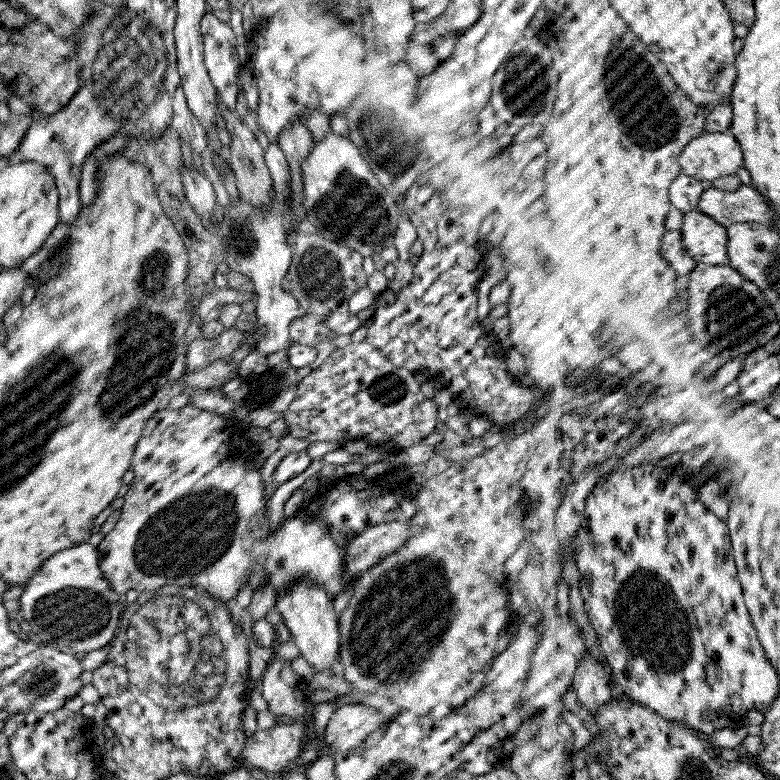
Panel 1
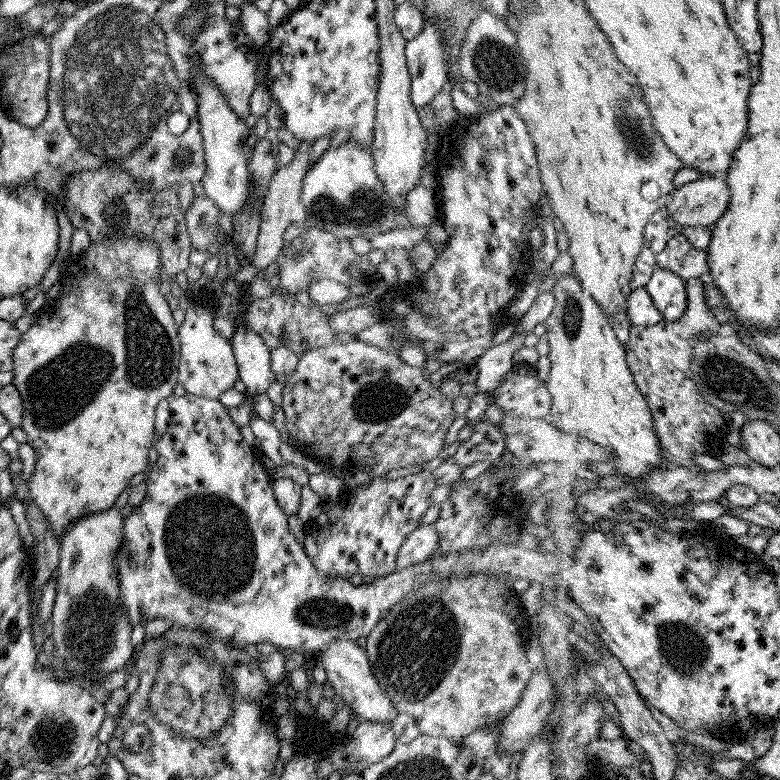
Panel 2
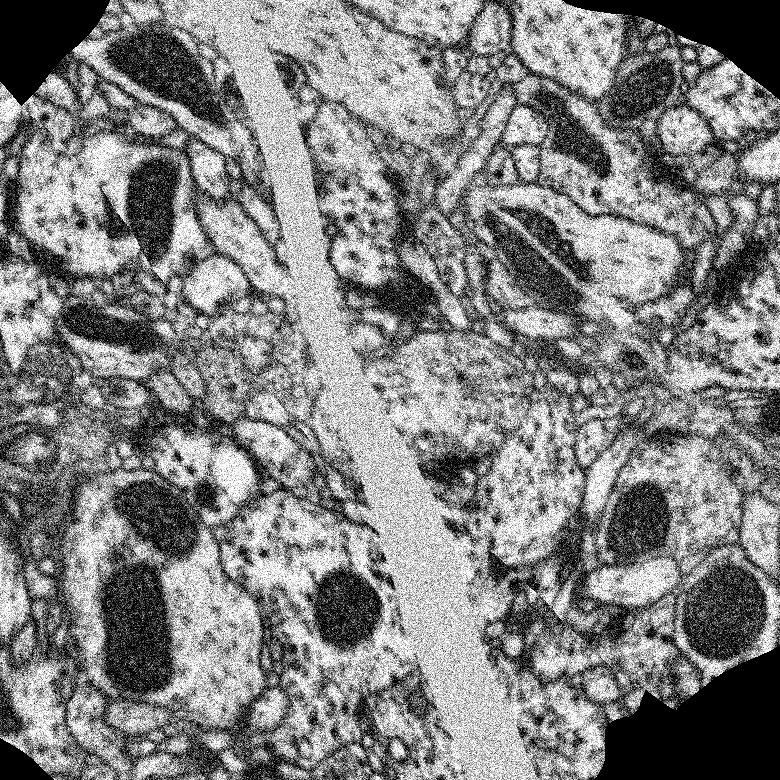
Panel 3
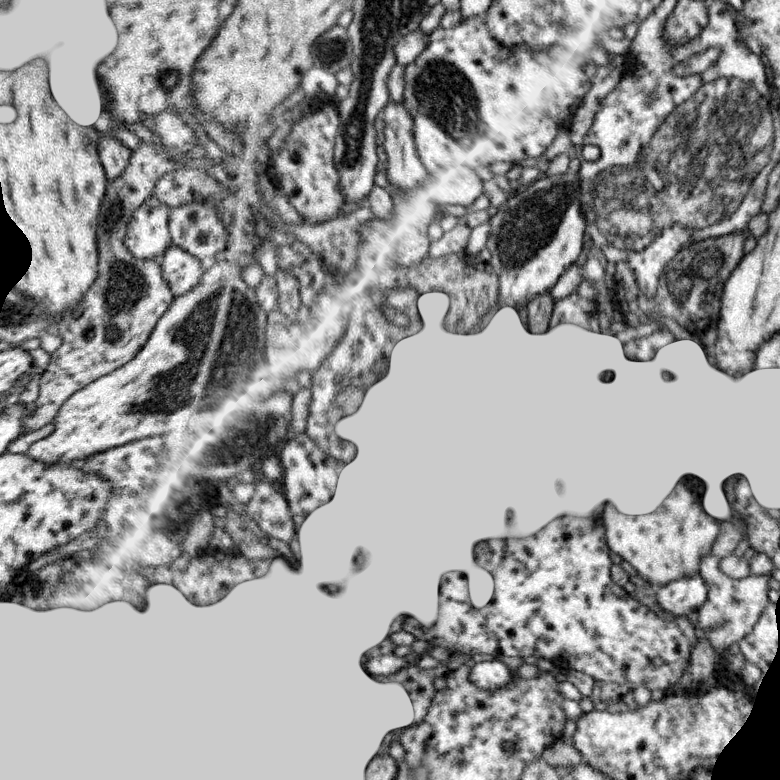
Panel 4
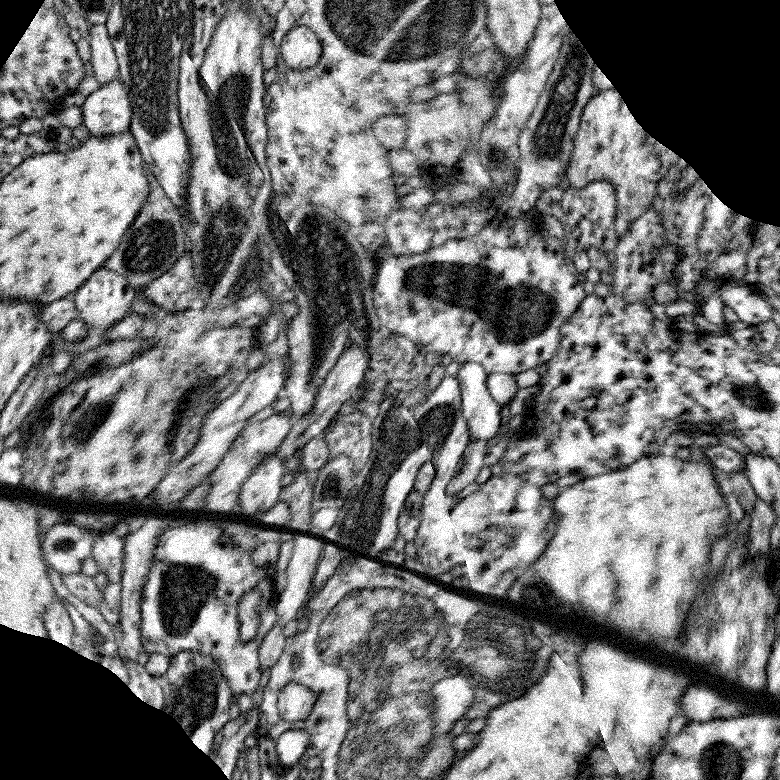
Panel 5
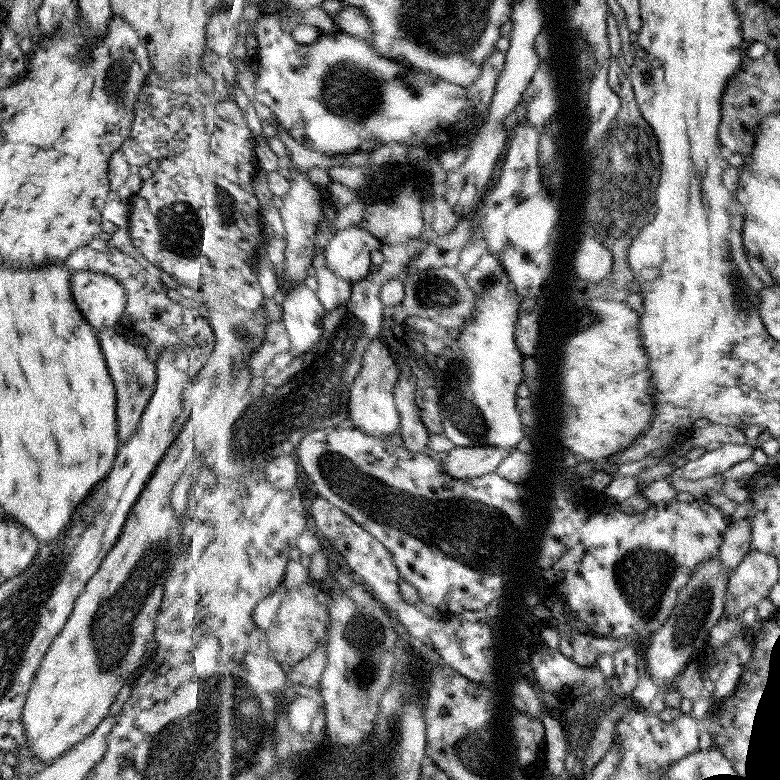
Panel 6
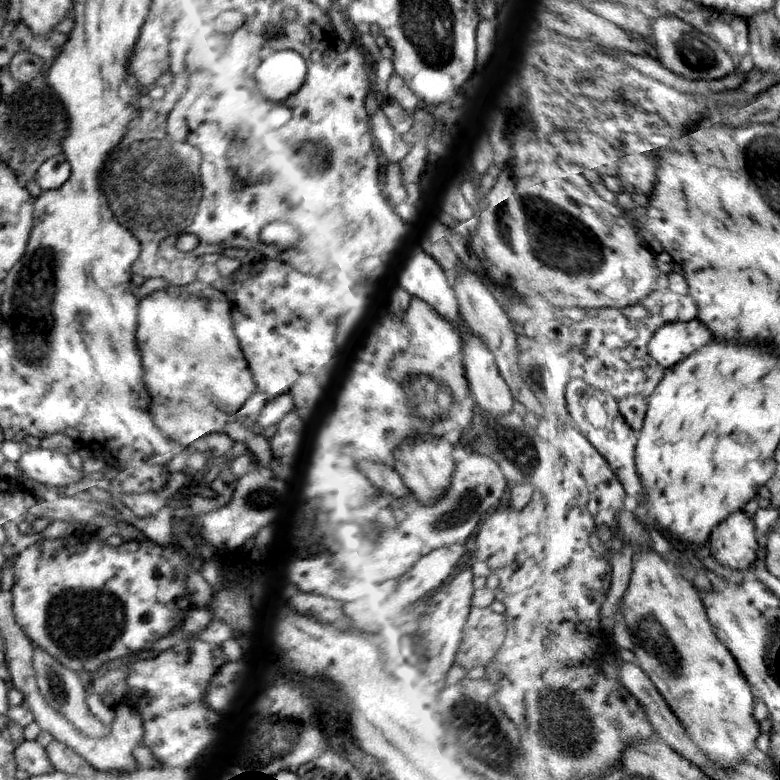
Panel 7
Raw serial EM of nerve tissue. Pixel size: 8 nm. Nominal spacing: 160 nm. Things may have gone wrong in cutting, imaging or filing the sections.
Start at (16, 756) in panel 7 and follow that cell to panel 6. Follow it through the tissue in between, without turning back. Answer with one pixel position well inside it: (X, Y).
(658, 745)

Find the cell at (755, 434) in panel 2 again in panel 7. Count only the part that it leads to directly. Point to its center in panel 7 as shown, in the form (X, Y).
(735, 544)

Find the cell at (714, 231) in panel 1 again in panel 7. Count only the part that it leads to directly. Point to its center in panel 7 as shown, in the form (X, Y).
(673, 342)

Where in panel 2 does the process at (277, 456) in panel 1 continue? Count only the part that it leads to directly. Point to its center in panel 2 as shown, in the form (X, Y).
(268, 437)

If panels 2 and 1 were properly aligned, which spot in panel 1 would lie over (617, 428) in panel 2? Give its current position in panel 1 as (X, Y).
(600, 385)

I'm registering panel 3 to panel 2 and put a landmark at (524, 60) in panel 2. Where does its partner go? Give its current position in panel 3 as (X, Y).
(281, 48)

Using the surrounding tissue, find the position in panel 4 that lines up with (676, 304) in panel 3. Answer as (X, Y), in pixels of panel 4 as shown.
(106, 441)

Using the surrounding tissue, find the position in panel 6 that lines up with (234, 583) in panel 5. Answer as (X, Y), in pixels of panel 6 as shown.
(420, 130)

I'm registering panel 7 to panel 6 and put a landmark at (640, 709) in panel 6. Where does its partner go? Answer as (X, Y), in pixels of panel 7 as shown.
(89, 737)

